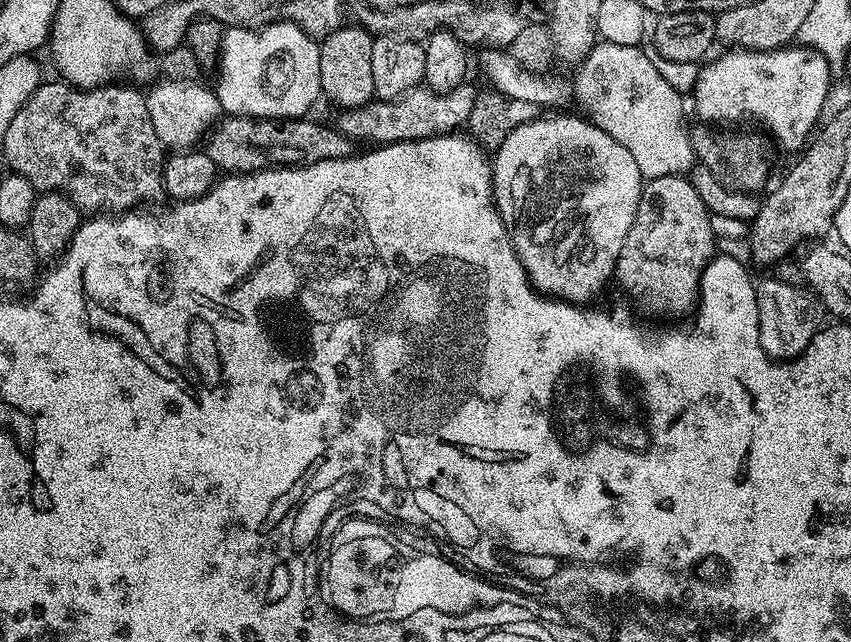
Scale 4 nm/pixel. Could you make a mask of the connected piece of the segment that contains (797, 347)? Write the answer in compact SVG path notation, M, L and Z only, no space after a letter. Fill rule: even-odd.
M766 278L756 284L756 301L758 302L758 338L760 345L770 359L777 362L787 362L795 360L797 356L803 354L806 346L814 338L814 334L820 331L822 321L822 305L815 295L807 287L801 285L790 285L789 283L776 281L773 278Z

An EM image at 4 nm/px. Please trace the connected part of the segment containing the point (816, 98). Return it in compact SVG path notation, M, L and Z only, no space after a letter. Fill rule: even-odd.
M785 46L774 52L724 50L717 60L696 73L696 112L704 122L753 116L762 127L772 131L773 138L780 140L786 151L796 154L805 147L821 119L820 107L832 84L831 71L819 52L803 46Z

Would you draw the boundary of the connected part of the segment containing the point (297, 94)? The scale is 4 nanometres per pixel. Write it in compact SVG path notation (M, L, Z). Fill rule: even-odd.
M269 22L259 31L228 28L220 41L220 77L214 83L221 109L234 116L255 116L258 120L307 117L312 103L322 96L319 57L319 43L297 24Z

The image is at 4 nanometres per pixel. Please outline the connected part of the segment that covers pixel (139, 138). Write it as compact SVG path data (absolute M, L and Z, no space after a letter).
M67 82L59 83L41 83L33 96L22 106L22 110L18 110L18 114L14 114L10 127L6 130L6 138L2 142L4 156L8 159L9 165L7 167L30 181L35 186L37 193L63 192L65 196L70 197L75 202L76 207L84 214L124 214L129 210L136 210L144 206L139 206L139 204L144 204L147 200L161 199L164 184L160 180L160 175L164 169L166 149L160 143L158 134L154 134L154 122L150 122L147 95L143 91L139 92L136 88L123 88L120 82L107 83L99 88L76 88Z

